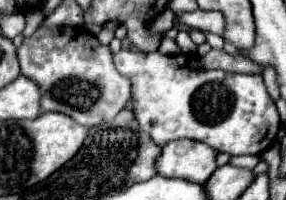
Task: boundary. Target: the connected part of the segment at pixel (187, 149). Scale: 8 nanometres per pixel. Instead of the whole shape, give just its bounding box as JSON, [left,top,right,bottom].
[157,139,217,183]

